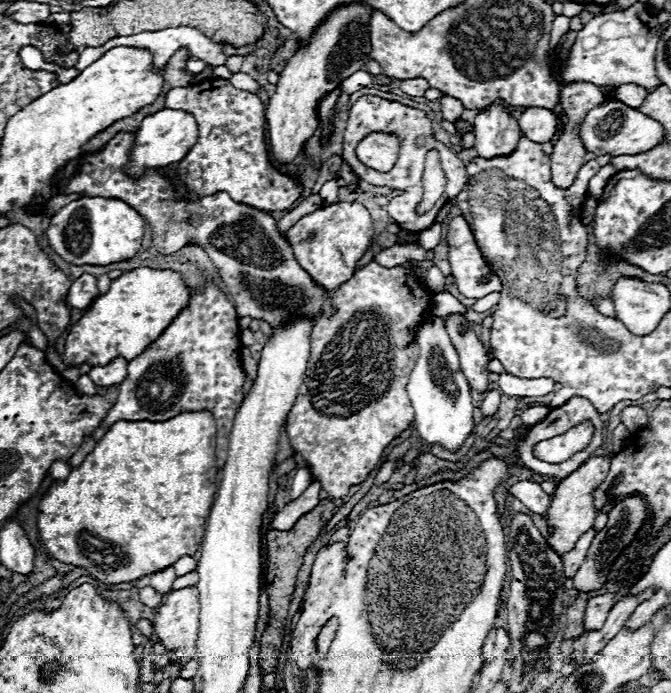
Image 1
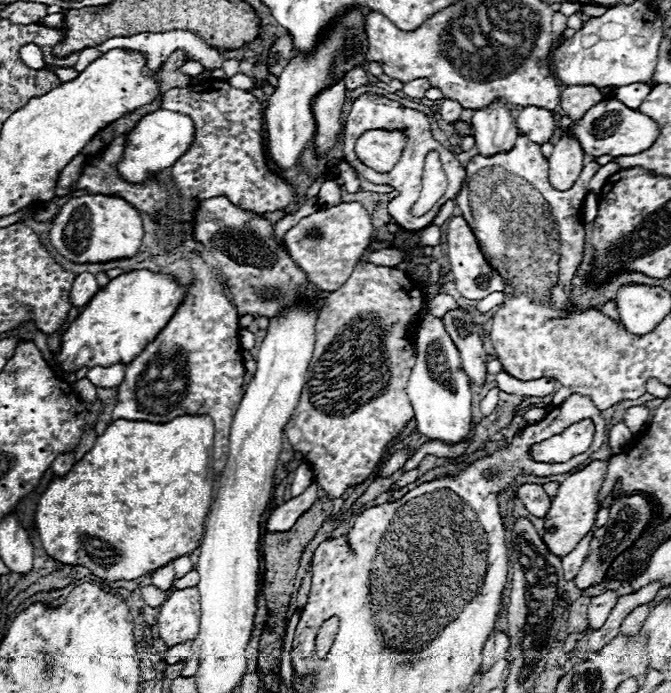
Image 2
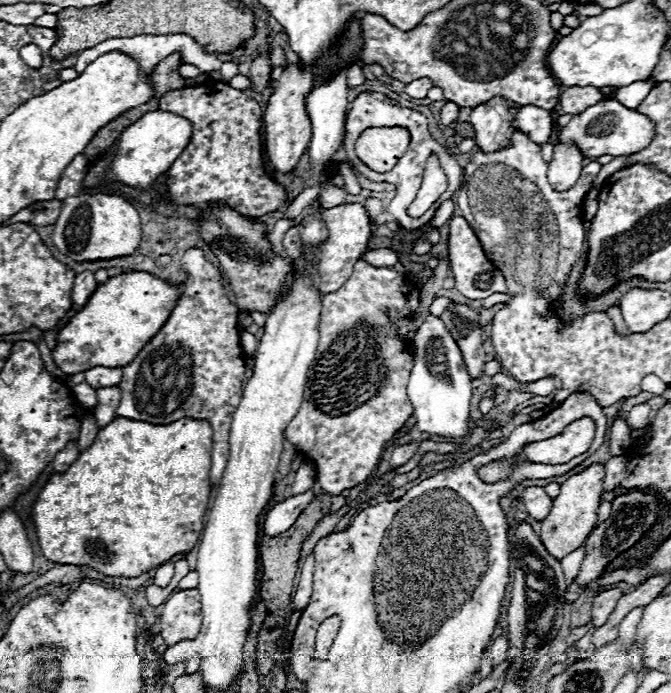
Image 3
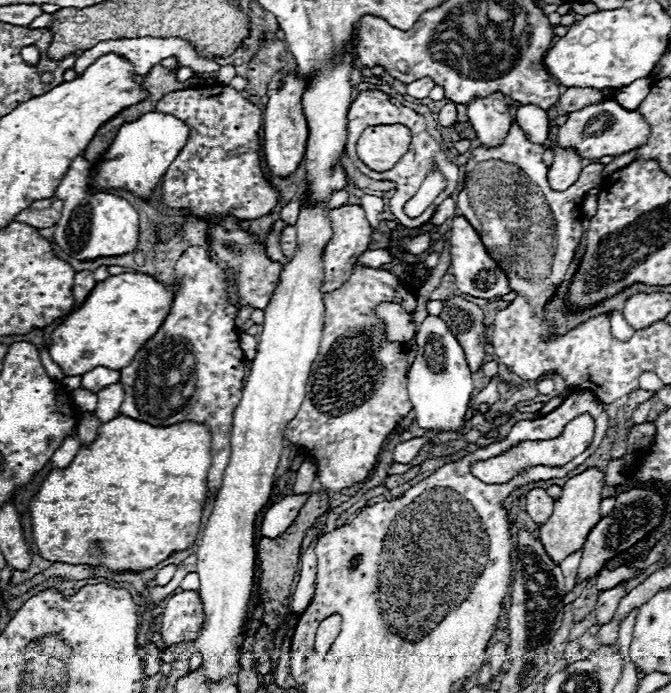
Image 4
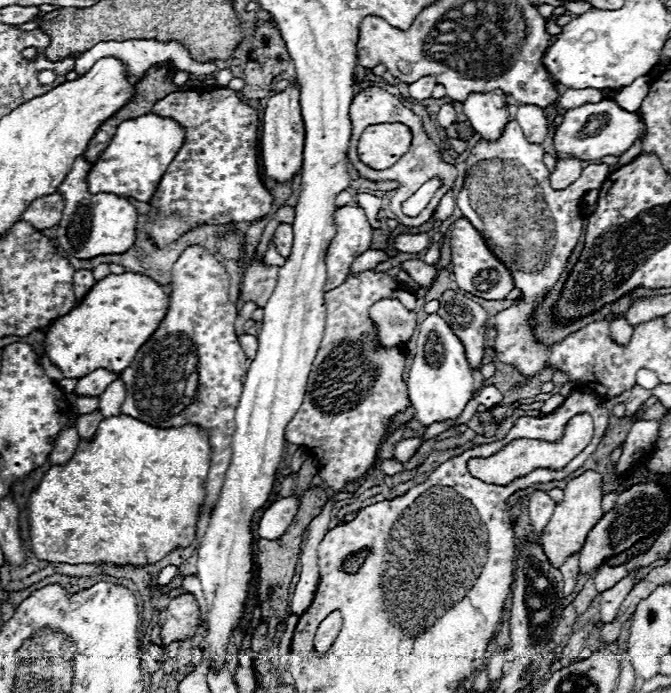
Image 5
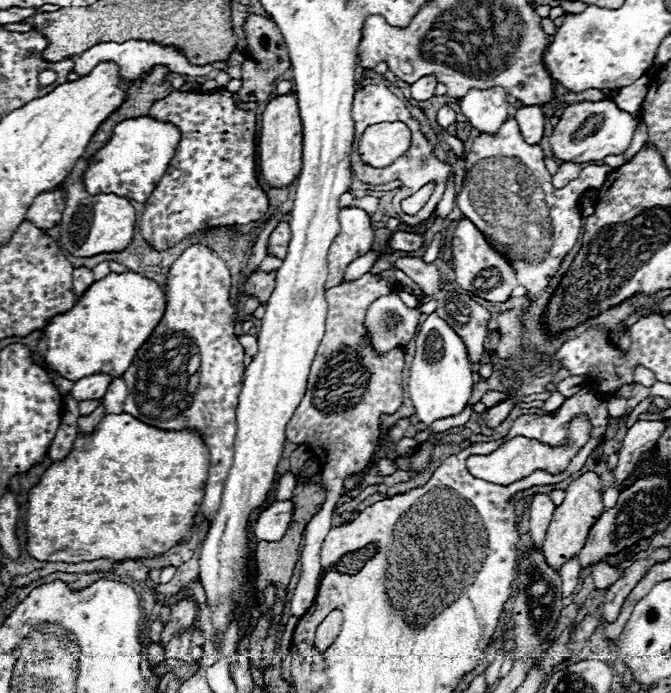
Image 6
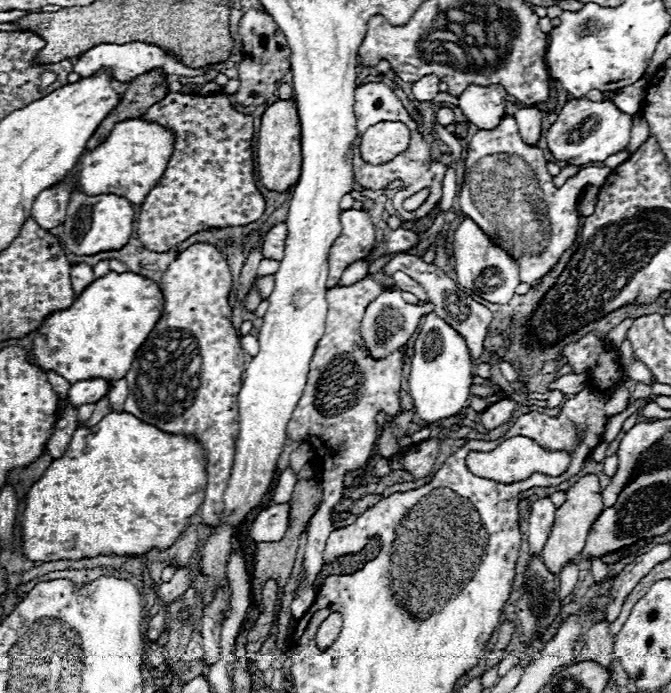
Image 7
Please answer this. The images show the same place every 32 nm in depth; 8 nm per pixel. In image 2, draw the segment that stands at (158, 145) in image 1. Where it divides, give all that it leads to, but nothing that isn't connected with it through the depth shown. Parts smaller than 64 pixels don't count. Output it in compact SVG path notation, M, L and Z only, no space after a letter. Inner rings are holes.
M156 110L152 114L146 114L138 126L128 132L130 144L126 146L124 160L118 164L118 172L124 176L128 182L144 182L150 174L156 174L168 166L172 166L184 152L192 146L194 142L194 120L186 114L172 112L172 110Z

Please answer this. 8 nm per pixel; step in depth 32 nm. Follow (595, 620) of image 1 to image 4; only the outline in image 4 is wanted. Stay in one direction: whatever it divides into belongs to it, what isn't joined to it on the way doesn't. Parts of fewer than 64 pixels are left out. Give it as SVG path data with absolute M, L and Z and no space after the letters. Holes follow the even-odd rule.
M620 584L620 586L614 586L610 590L604 590L600 592L600 596L596 598L596 626L600 624L606 624L610 618L612 618L612 612L616 612L618 608L618 602L622 600L622 596L626 594L628 590Z

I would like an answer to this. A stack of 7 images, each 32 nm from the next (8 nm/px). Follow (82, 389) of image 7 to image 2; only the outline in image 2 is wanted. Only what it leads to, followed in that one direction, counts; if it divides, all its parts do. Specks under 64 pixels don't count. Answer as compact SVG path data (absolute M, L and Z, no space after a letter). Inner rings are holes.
M118 362L118 364L112 364L112 366L94 366L88 370L86 378L98 386L98 388L112 388L112 386L118 386L122 380L124 380L124 374L126 374L126 364Z

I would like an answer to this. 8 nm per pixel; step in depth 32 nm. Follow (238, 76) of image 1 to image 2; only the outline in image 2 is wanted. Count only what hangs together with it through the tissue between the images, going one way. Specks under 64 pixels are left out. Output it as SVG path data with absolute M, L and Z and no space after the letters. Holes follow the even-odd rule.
M234 74L228 82L230 82L230 86L246 90L246 92L252 92L256 88L256 82L250 76L246 76L246 74Z

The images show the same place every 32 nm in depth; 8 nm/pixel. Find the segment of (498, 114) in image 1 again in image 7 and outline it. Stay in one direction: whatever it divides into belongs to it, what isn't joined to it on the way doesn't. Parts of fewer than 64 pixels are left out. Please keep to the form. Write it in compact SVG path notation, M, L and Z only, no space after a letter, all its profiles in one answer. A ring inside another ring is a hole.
M470 86L460 98L458 106L478 130L494 130L506 116L506 90L500 86Z

